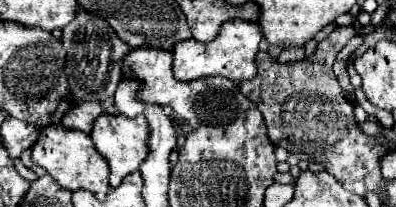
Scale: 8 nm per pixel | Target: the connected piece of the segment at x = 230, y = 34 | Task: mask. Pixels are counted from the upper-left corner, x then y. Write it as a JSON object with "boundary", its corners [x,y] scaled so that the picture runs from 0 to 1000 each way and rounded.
{"boundary":[[[609,87],[573,97],[538,203],[497,203],[487,184],[452,203],[447,232],[437,242],[437,357],[457,396],[482,396],[518,367],[563,367],[593,396],[639,377],[649,367],[644,271],[654,251],[659,184],[664,184],[664,155],[649,106],[629,106]]]}

